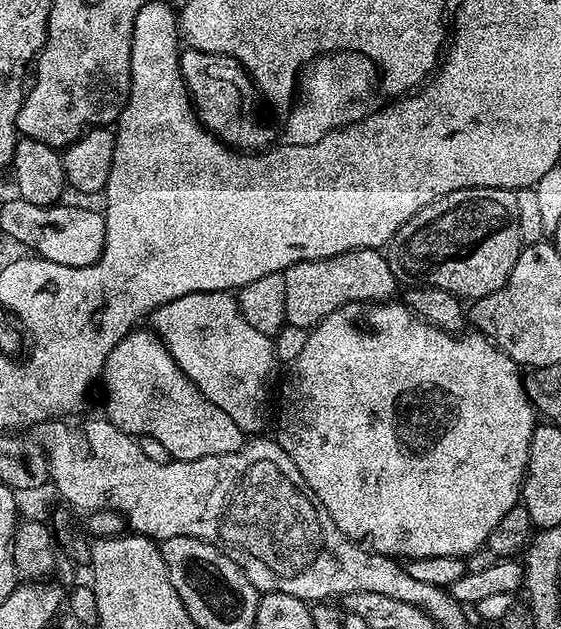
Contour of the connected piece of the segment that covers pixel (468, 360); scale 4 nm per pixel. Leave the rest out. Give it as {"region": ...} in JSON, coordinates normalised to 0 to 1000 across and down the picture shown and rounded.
{"region":[[[676,479],[652,490],[636,482],[617,482],[602,488],[586,504],[574,507],[563,520],[547,528],[544,555],[537,568],[517,579],[512,604],[504,609],[504,642],[496,642],[497,680],[487,687],[492,704],[515,720],[515,733],[529,739],[537,758],[558,777],[561,792],[586,809],[594,835],[615,847],[619,857],[631,857],[642,866],[658,866],[660,874],[676,882],[695,882],[713,892],[749,889],[750,886],[807,886],[825,889],[845,876],[861,876],[868,868],[872,847],[886,836],[886,828],[907,816],[929,793],[932,754],[943,733],[943,701],[957,677],[947,634],[925,604],[927,585],[898,561],[884,545],[852,529],[818,529],[788,526],[743,501],[733,499],[724,486],[702,488],[702,480]]]}

